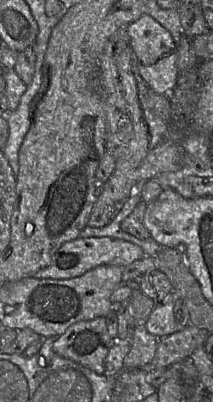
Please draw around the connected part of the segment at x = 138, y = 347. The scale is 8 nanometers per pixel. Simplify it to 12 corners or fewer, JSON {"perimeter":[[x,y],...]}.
{"perimeter":[[136,325],[123,370],[147,369],[158,338]]}

